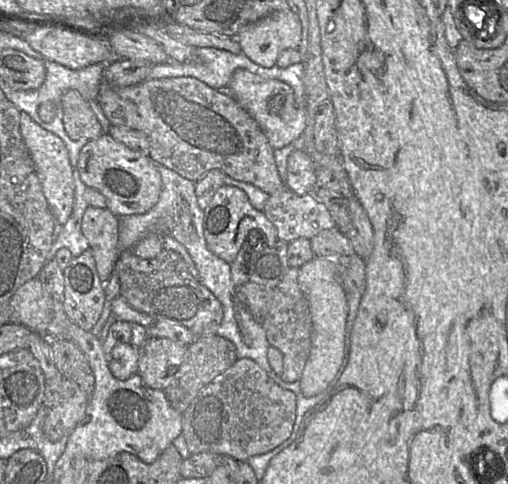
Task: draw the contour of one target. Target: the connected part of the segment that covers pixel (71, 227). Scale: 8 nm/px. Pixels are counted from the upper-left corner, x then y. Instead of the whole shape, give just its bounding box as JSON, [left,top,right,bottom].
[47,170,89,260]

